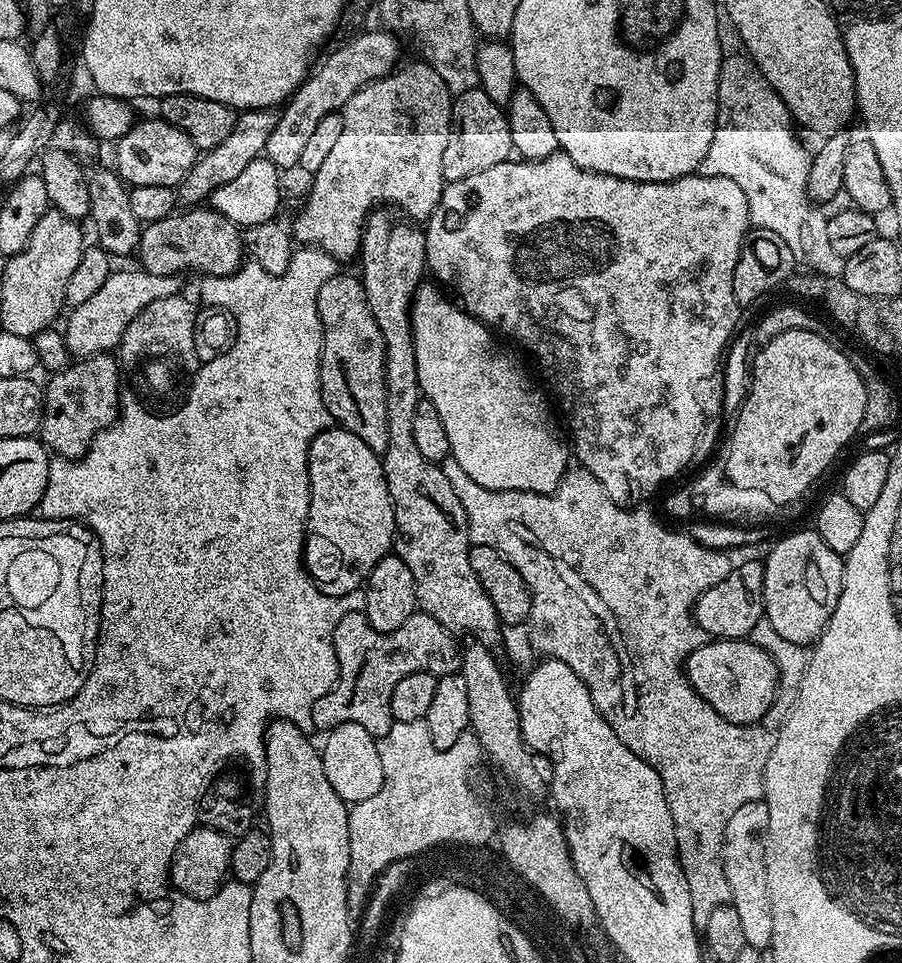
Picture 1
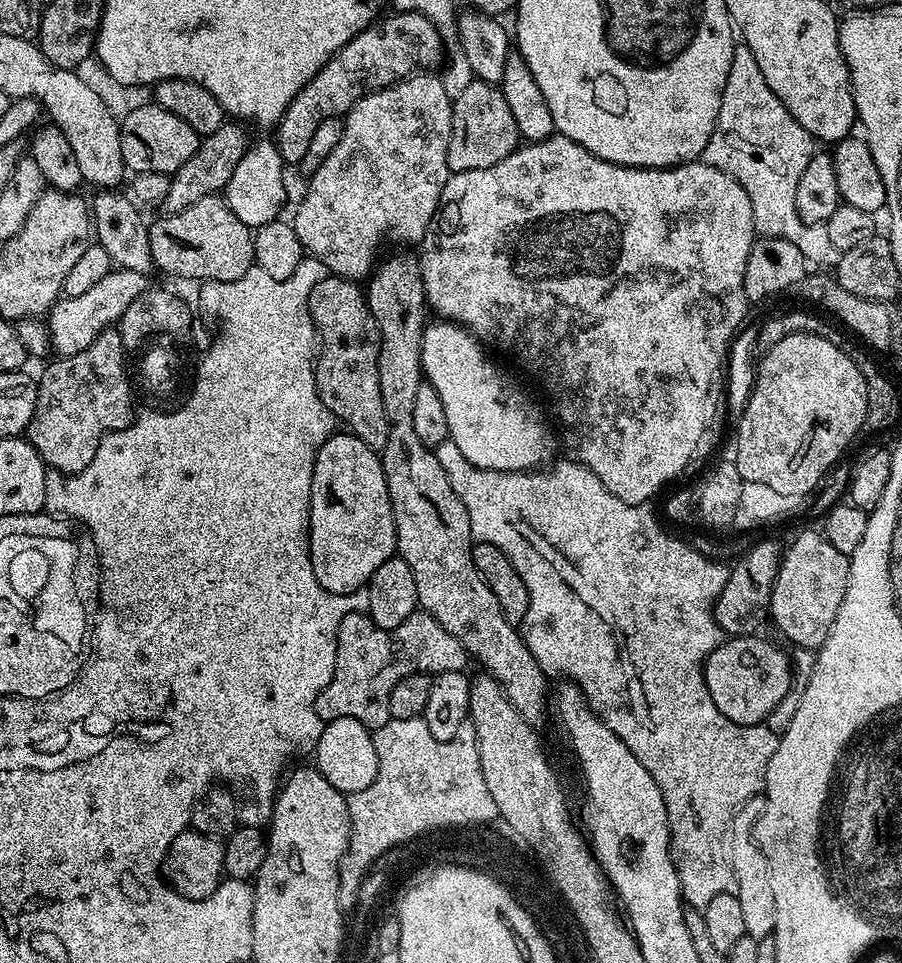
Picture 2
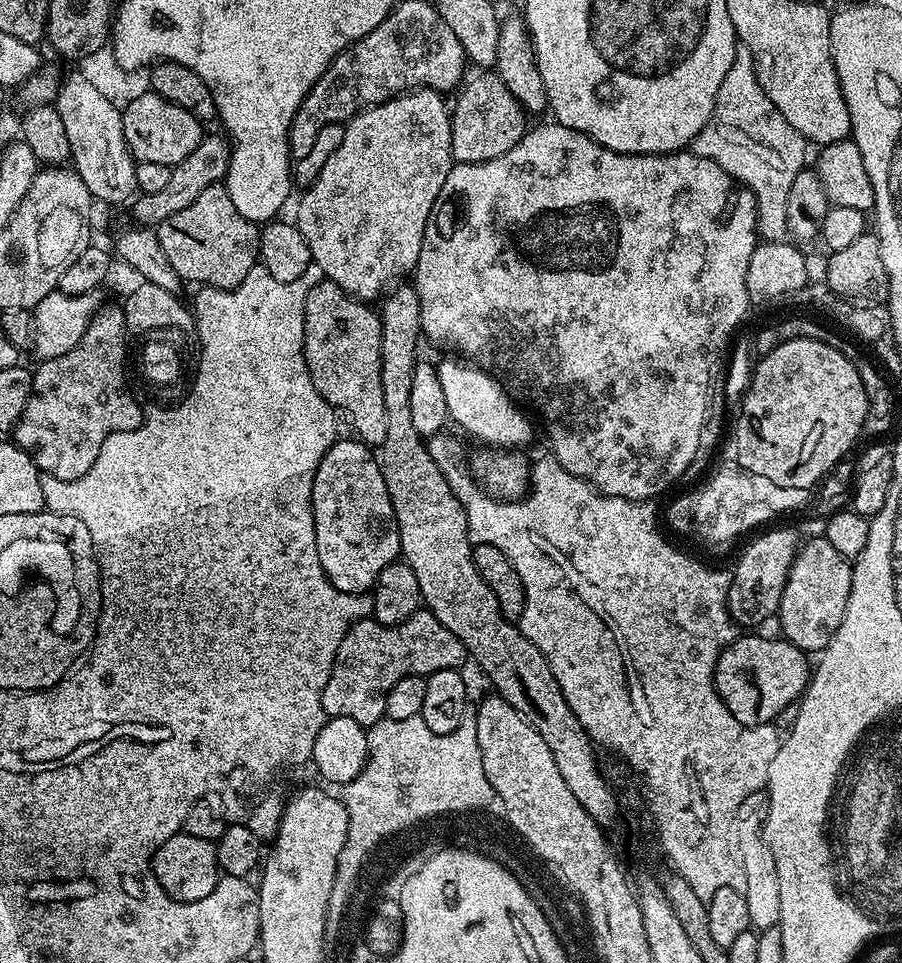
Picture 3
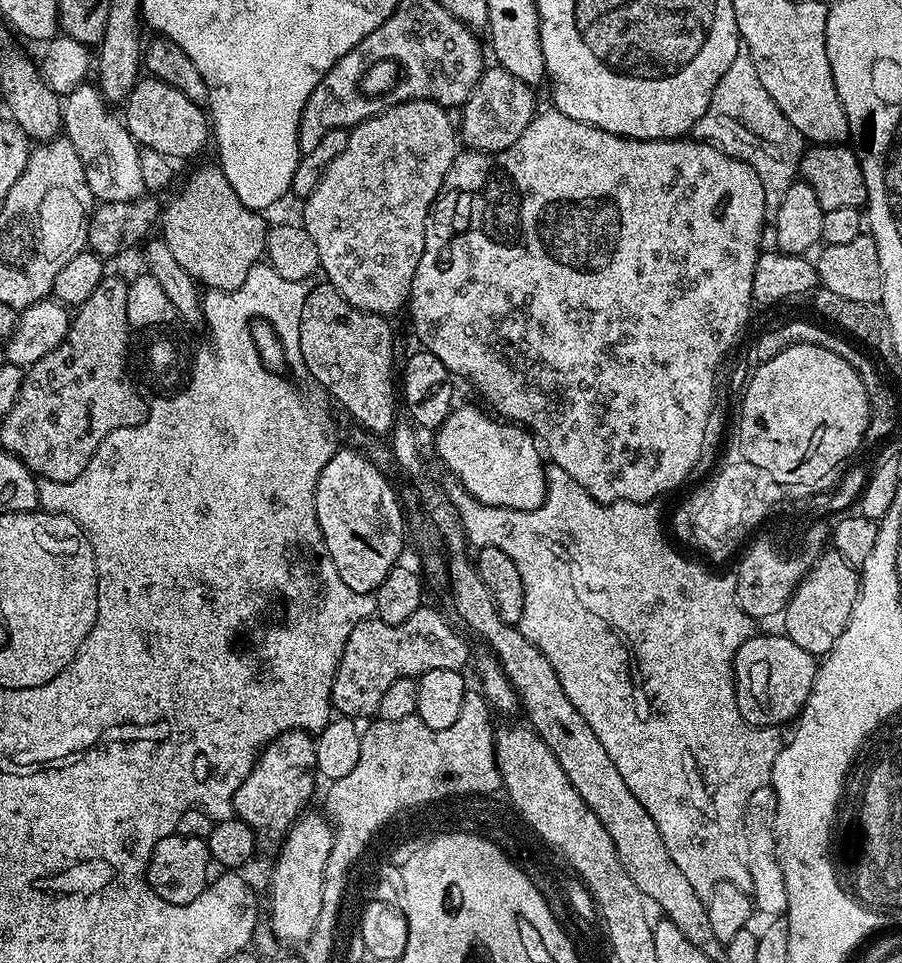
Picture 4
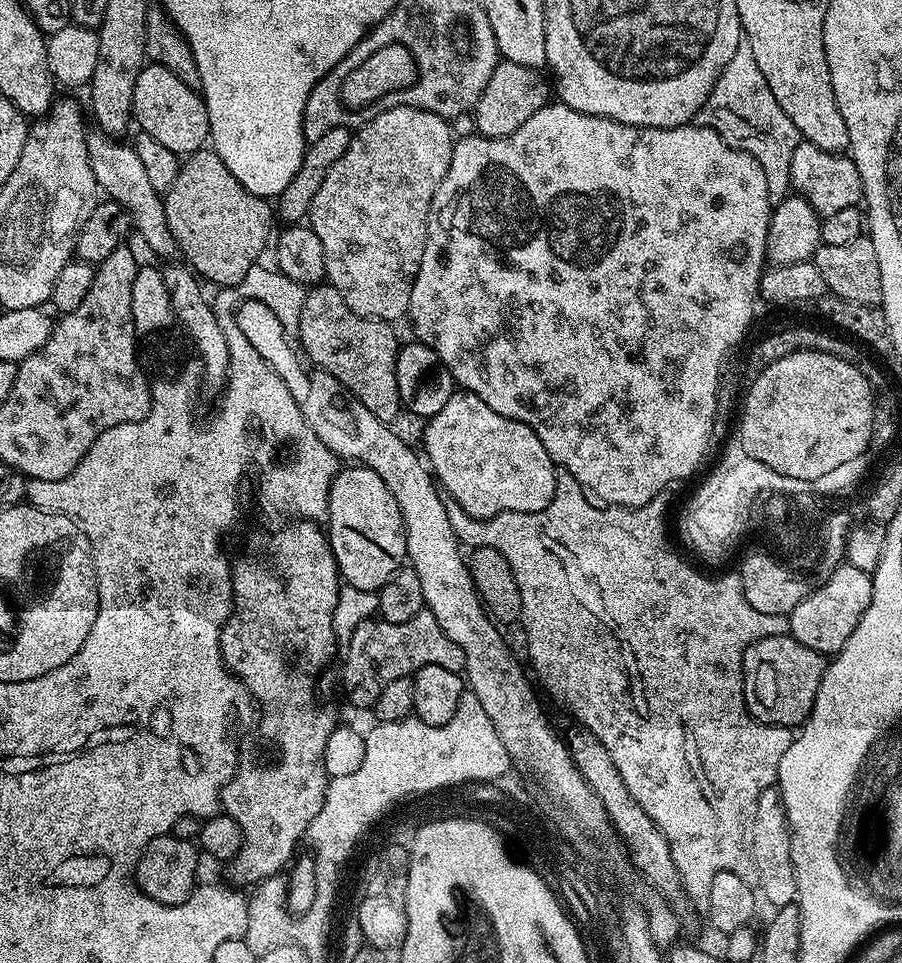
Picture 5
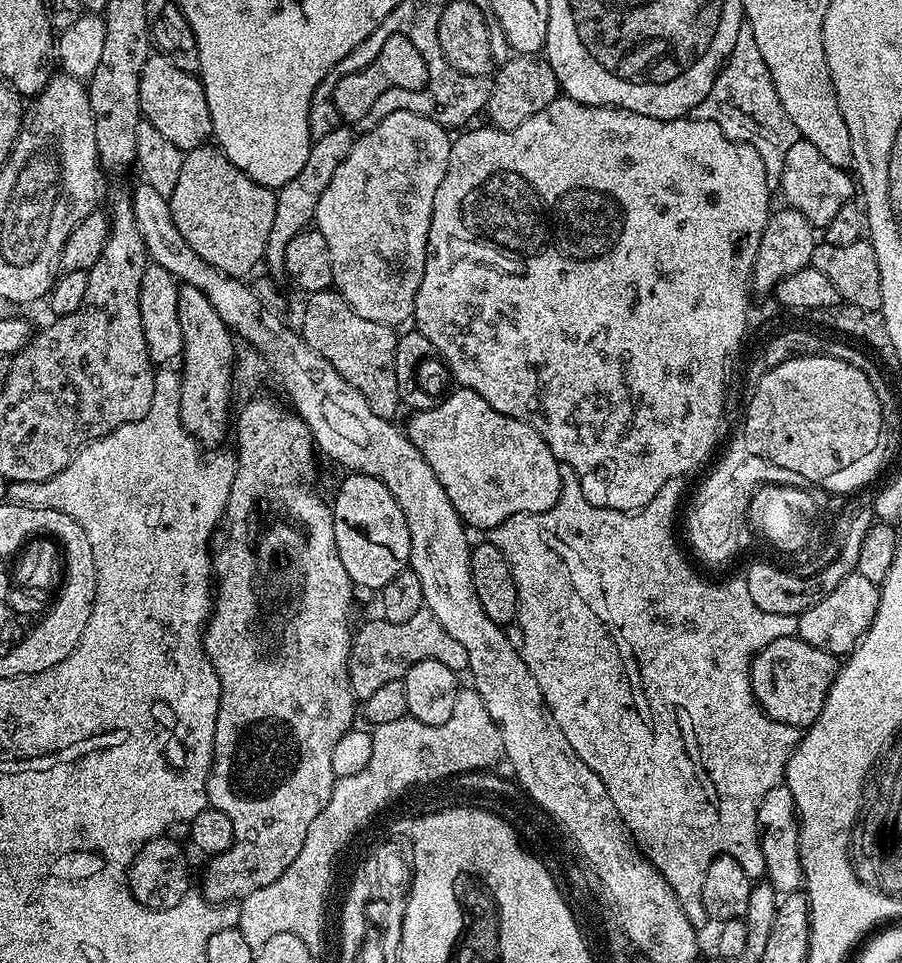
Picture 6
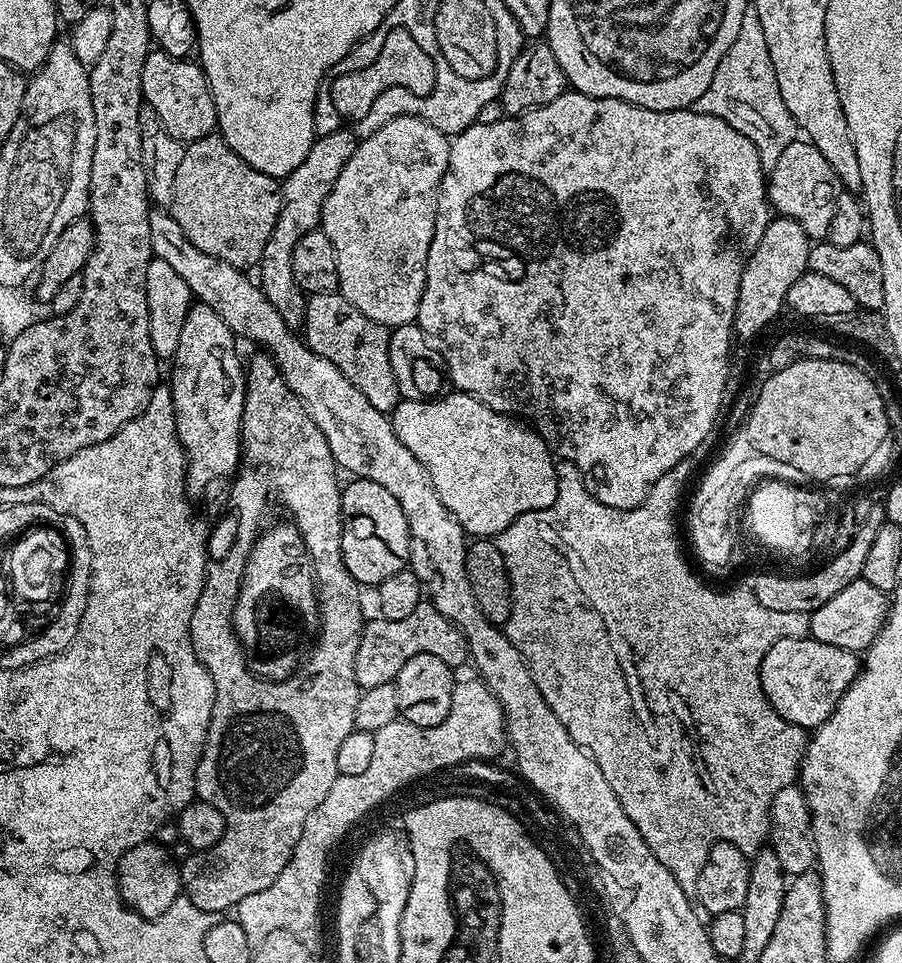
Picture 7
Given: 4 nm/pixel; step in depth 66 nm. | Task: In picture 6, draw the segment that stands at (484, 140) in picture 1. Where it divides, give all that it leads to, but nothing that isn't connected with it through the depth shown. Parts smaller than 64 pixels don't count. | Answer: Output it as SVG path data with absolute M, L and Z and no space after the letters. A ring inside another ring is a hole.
M512 54L504 61L490 81L490 91L486 105L487 123L502 130L515 130L526 122L526 118L534 118L538 110L546 110L550 102L561 95L560 83L547 59L536 54Z

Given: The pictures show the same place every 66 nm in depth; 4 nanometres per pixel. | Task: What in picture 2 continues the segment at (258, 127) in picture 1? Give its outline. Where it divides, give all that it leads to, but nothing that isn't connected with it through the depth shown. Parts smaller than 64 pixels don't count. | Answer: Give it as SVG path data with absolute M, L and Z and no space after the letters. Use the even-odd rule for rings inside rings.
M226 122L214 130L214 134L203 137L198 150L177 172L171 173L172 185L162 201L162 208L165 213L181 212L186 206L194 206L201 198L214 196L223 193L227 189L230 178L234 178L234 169L242 158L249 155L248 132L249 129L240 122Z

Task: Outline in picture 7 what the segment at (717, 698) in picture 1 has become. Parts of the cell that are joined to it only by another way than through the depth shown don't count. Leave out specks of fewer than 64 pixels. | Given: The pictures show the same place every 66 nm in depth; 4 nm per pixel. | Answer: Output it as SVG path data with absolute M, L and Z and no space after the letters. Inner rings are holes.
M787 636L774 642L774 646L770 646L770 650L766 650L766 658L762 658L760 667L762 690L766 694L770 706L774 706L774 710L778 710L782 719L799 728L815 730L822 726L822 722L826 722L826 718L830 718L830 714L836 708L836 703L842 698L842 694L846 694L848 687L860 675L861 667L862 664L857 653L842 650L842 646L830 646L826 642L818 642L803 636Z

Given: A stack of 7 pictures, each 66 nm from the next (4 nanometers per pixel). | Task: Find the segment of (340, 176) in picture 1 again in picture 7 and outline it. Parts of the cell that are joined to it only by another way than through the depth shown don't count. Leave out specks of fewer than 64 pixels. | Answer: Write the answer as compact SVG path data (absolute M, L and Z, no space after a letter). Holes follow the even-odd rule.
M417 116L394 118L390 122L386 122L386 126L374 130L357 143L354 154L350 154L350 162L346 162L346 166L342 166L342 174L338 174L338 182L334 182L334 190L330 190L330 194L322 206L320 228L326 234L326 238L330 238L330 242L334 242L334 254L338 258L338 282L340 283L338 291L340 295L346 298L346 302L350 302L350 306L362 310L362 314L366 314L366 318L383 324L389 330L403 324L413 323L418 314L422 290L426 286L426 262L430 254L430 242L434 238L434 230L436 229L436 207L438 206L440 183L444 175L448 173L449 143L449 137L434 126L430 126L430 122L426 122L422 118Z

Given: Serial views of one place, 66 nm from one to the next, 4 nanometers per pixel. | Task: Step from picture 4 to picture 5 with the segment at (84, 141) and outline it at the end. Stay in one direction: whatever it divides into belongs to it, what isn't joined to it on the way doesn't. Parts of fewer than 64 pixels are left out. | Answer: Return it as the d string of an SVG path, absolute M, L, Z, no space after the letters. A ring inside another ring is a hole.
M96 130L88 136L88 161L94 170L94 178L101 189L108 191L107 195L121 204L132 218L132 227L135 235L144 239L144 244L156 256L176 256L178 249L174 234L170 232L170 226L166 222L164 213L164 201L161 193L150 186L150 177L146 169L142 167L135 147L128 148L119 139L105 136L103 132Z

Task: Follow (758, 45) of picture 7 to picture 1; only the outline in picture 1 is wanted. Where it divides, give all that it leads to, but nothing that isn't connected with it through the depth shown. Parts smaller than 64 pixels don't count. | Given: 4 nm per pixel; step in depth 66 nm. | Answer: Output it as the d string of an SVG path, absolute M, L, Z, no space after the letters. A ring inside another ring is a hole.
M725 55L720 62L718 82L718 106L716 107L716 129L710 142L710 150L700 163L699 171L710 176L725 176L730 182L738 182L742 194L748 199L748 219L755 227L771 230L790 246L790 254L799 267L811 273L838 278L843 275L845 257L831 249L827 238L828 216L813 201L808 199L809 149L804 149L792 133L793 121L788 115L788 107L780 101L780 96L766 83L756 63L747 55Z

